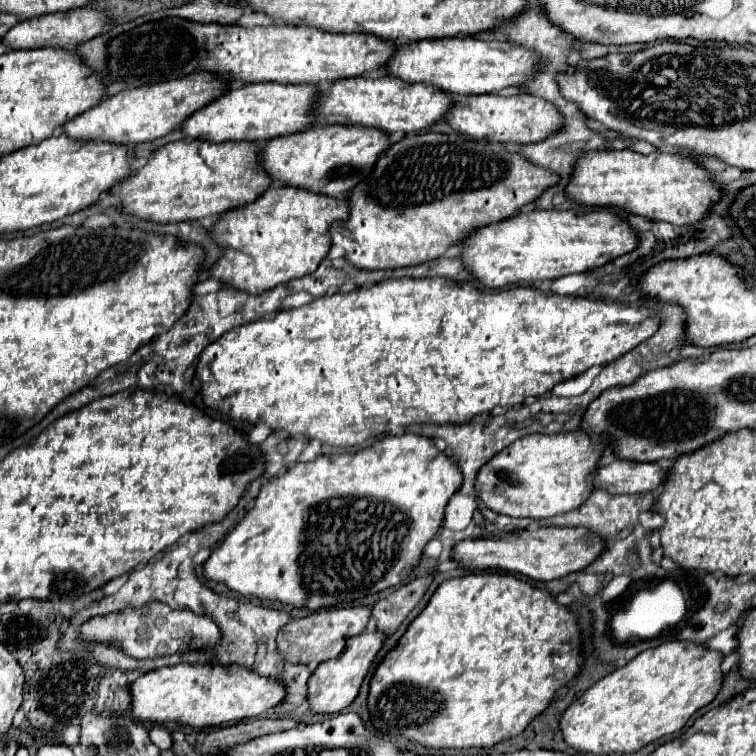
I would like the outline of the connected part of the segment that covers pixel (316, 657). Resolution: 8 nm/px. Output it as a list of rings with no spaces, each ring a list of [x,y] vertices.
[[[337,605],[329,609],[322,608],[302,619],[294,619],[292,623],[288,623],[288,627],[284,627],[284,631],[280,631],[280,639],[278,639],[280,653],[284,655],[286,661],[302,663],[302,665],[310,665],[310,663],[318,665],[322,661],[334,659],[336,655],[342,653],[350,637],[360,635],[366,629],[370,615],[372,613],[368,606]]]

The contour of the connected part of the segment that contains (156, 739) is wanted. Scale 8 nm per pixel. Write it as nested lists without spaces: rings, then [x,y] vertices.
[[[154,725],[150,732],[150,738],[152,742],[158,747],[158,749],[162,749],[162,751],[166,751],[166,749],[170,749],[172,747],[172,739],[170,739],[170,731],[168,729],[164,729],[162,725]]]

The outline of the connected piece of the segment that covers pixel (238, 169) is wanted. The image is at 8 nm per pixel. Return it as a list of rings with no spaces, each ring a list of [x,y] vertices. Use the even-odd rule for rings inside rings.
[[[180,139],[156,149],[146,167],[118,183],[110,193],[122,197],[122,211],[132,213],[158,223],[176,223],[176,221],[196,221],[206,215],[220,215],[230,209],[244,207],[256,201],[270,185],[270,175],[264,175],[264,169],[258,165],[258,147],[250,141],[228,141],[228,143],[210,143],[202,139]]]

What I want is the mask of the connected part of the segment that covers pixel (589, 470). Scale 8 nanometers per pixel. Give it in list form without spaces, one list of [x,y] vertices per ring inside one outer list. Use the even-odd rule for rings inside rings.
[[[584,431],[526,435],[508,445],[480,469],[476,493],[486,507],[510,517],[548,519],[568,513],[594,493],[592,475],[608,445],[608,439],[596,439]]]

